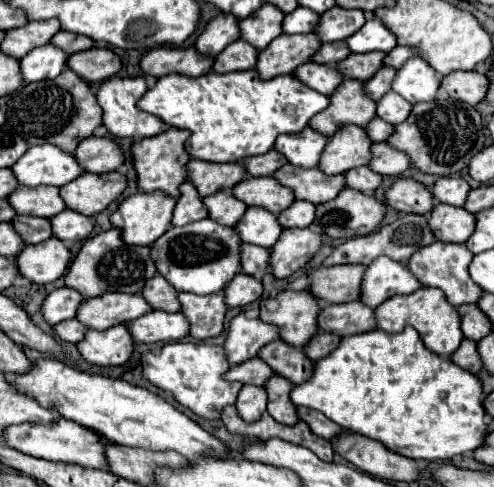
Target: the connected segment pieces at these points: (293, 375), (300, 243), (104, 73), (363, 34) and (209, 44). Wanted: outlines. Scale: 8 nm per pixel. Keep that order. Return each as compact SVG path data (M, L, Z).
M282 340L270 342L264 346L258 354L276 374L292 380L294 384L308 382L308 378L314 374L314 362L306 358L302 348L294 348L292 344L286 344Z
M310 228L284 230L276 246L272 246L270 268L276 278L290 278L294 272L306 268L312 256L320 250L322 236Z
M90 48L68 58L68 66L86 82L102 82L122 70L122 60L108 48Z
M376 16L368 18L366 24L356 34L352 34L352 38L348 38L346 42L352 52L374 52L374 50L388 52L398 44L396 36Z
M218 14L214 20L208 22L206 30L198 36L196 48L206 56L220 54L228 44L240 38L240 26L234 14Z

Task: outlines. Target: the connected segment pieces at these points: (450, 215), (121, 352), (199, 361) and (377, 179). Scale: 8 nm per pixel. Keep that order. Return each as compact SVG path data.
M436 204L430 212L428 224L436 240L444 242L466 242L476 230L476 216L468 214L464 208Z
M118 324L108 330L88 330L86 338L76 344L80 354L96 366L120 366L134 352L134 338L128 326Z
M172 342L164 344L158 354L146 352L142 356L144 376L158 388L172 392L174 398L190 408L194 414L216 420L224 406L234 404L238 392L242 388L240 382L228 382L224 378L226 370L230 370L228 358L222 346L210 346L204 342Z
M368 166L352 168L352 170L344 172L344 176L346 176L346 188L360 190L364 194L374 194L374 190L382 184L382 176L376 174L374 170L370 170Z

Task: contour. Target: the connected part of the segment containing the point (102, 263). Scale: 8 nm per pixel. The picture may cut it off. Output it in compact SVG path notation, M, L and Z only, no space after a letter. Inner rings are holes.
M118 228L100 232L92 238L88 238L78 252L78 256L72 260L66 278L66 286L78 290L86 298L102 296L106 292L126 292L126 294L138 294L144 288L144 282L148 278L156 276L156 264L150 258L150 246L128 246L122 240L122 234Z

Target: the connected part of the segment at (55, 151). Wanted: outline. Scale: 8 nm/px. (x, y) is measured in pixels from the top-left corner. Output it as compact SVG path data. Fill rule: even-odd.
M32 146L28 152L12 166L18 182L22 186L64 186L84 174L80 162L74 154L64 154L58 146Z

